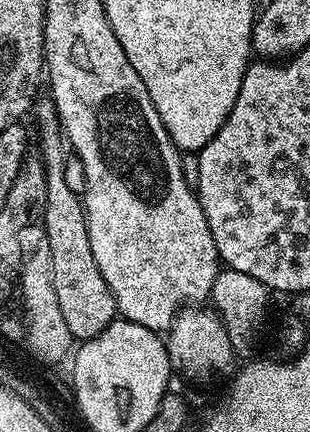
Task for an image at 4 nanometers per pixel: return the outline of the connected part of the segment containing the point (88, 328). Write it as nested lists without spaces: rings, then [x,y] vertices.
[[[38,100],[35,105],[36,113],[37,129],[41,132],[39,156],[45,162],[47,175],[43,224],[47,231],[47,243],[51,243],[51,275],[55,279],[55,295],[59,298],[63,319],[67,319],[67,331],[71,331],[71,335],[78,342],[90,341],[118,316],[117,304],[95,263],[95,255],[91,255],[91,239],[85,222],[82,194],[78,190],[76,193],[74,183],[67,183],[65,159],[71,152],[71,146],[65,139],[61,120],[57,117],[57,108],[52,100]]]

